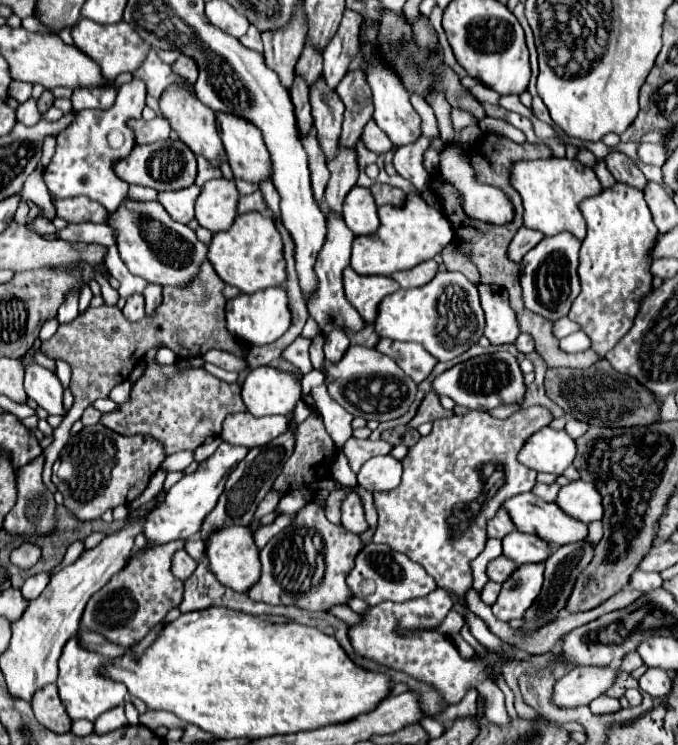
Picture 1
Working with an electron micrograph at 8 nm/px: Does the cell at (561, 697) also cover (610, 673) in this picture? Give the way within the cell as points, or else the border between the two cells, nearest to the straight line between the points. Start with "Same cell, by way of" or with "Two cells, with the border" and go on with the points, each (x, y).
Same cell, by way of (585, 692)

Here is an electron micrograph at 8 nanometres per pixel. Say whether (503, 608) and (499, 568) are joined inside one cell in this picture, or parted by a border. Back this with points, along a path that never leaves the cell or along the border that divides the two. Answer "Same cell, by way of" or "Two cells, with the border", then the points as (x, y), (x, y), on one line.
Two cells, with the border (501, 584), (504, 584), (511, 576), (513, 576), (513, 574), (518, 570), (519, 566)

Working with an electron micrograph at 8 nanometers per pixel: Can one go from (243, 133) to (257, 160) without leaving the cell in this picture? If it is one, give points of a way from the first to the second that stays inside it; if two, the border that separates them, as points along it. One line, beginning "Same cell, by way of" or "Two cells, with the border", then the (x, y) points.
Same cell, by way of (245, 150)

